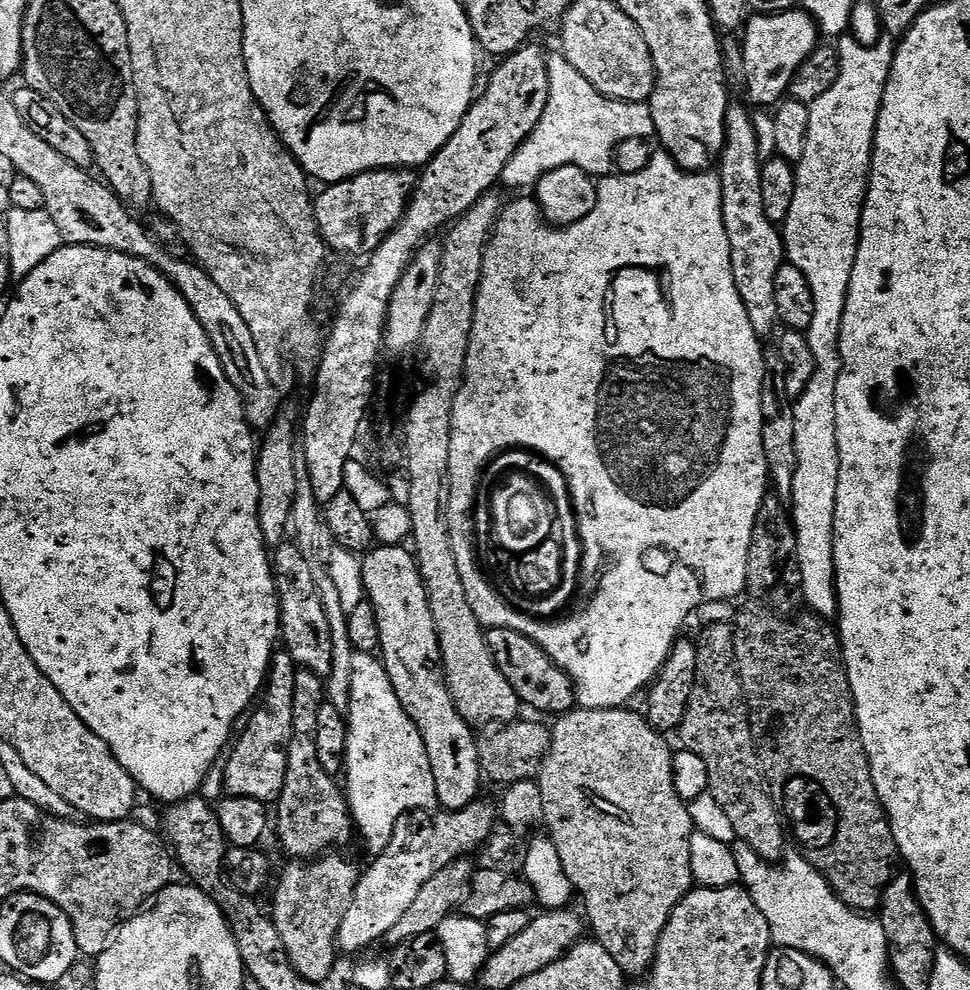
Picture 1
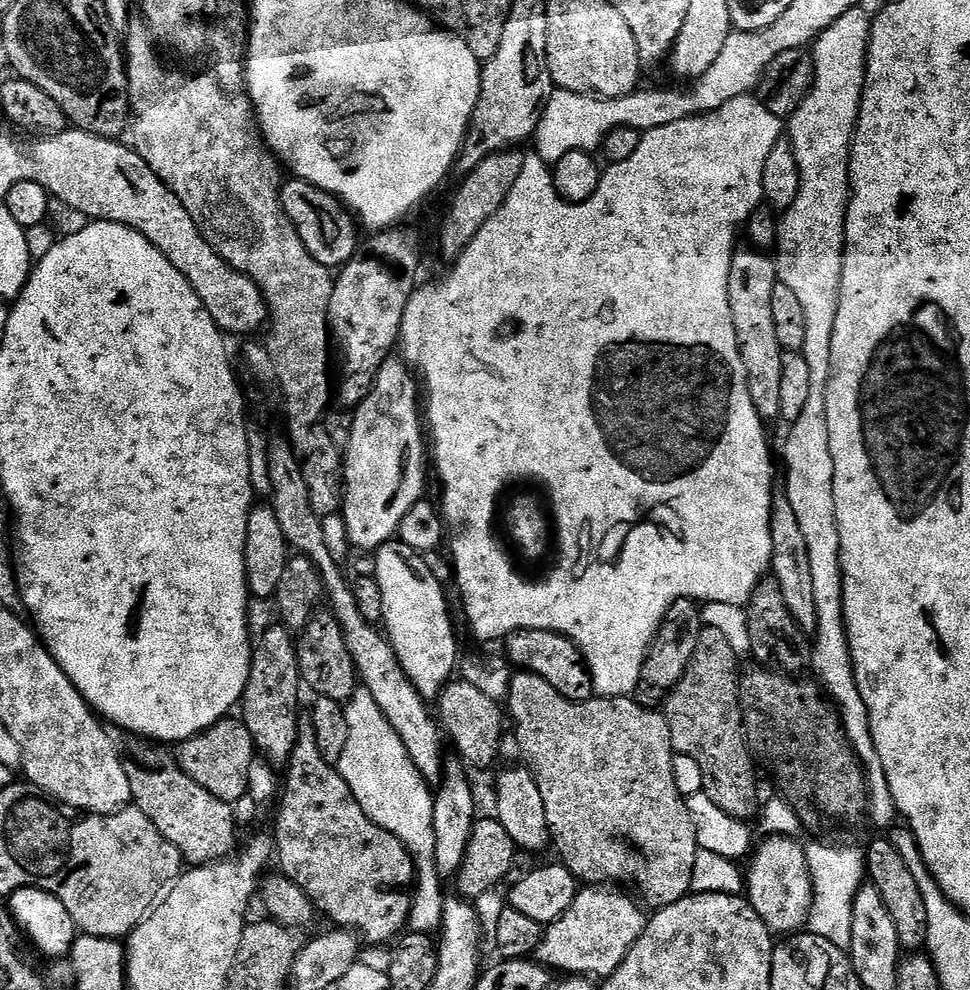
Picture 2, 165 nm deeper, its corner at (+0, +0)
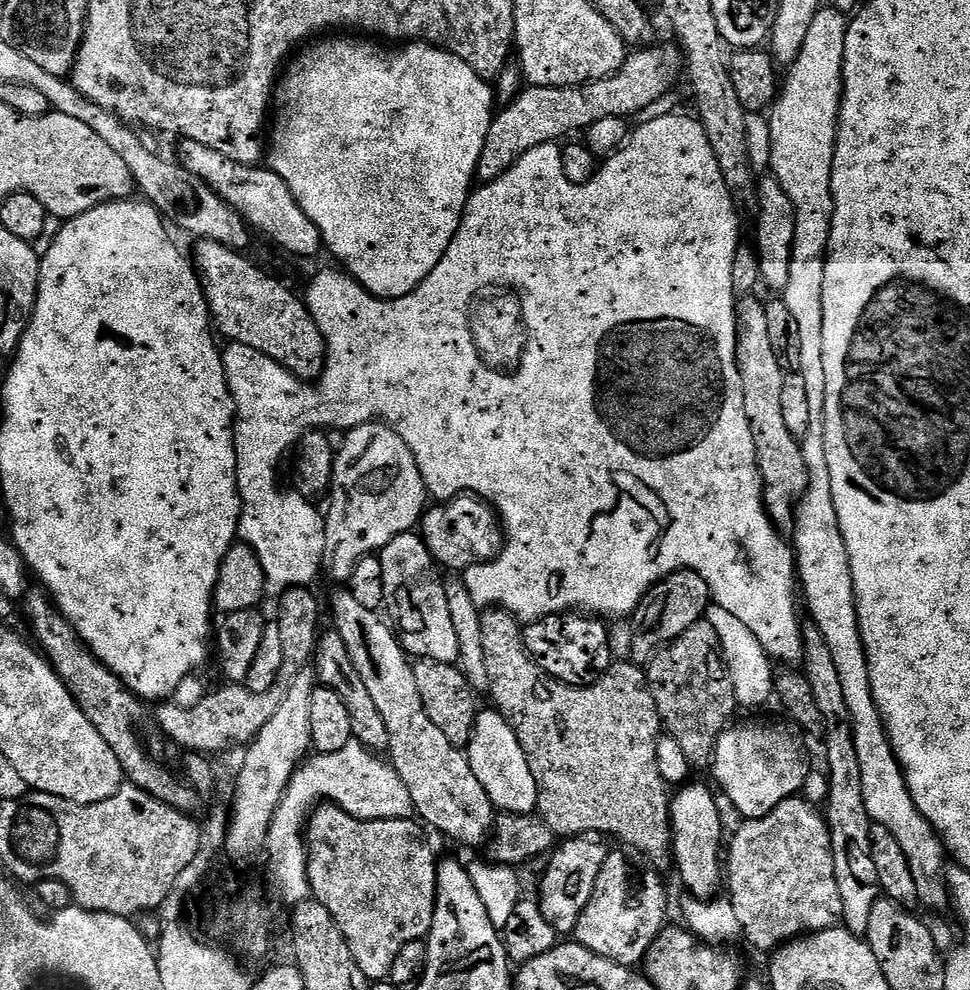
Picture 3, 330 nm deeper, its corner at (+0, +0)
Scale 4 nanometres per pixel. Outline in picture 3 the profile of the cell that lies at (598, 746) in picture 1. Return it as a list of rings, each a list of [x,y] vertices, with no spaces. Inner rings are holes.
[[[489,608],[482,615],[482,646],[486,653],[486,667],[490,673],[490,697],[494,703],[495,711],[500,713],[508,725],[514,730],[518,742],[522,746],[522,754],[526,754],[526,762],[530,762],[530,774],[534,774],[534,782],[538,786],[538,802],[536,807],[538,815],[544,824],[560,838],[574,836],[590,836],[595,834],[600,838],[613,836],[625,844],[623,847],[637,848],[648,860],[656,864],[664,864],[673,859],[672,855],[672,805],[670,803],[670,788],[664,783],[662,774],[658,774],[658,742],[662,735],[660,715],[654,706],[652,691],[648,689],[648,677],[641,665],[631,662],[613,663],[611,670],[598,682],[587,684],[585,688],[575,688],[569,684],[563,684],[555,680],[550,674],[546,674],[530,658],[530,654],[524,649],[524,628],[521,621],[503,608]]]

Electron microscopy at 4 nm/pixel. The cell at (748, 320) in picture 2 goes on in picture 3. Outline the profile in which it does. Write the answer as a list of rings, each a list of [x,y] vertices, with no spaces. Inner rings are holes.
[[[744,298],[736,309],[736,365],[742,378],[742,402],[746,410],[746,422],[750,422],[750,434],[754,434],[754,450],[760,476],[764,480],[764,509],[781,533],[788,534],[796,527],[796,510],[800,507],[808,489],[808,471],[801,441],[789,428],[782,415],[781,395],[785,370],[778,362],[778,354],[774,354],[769,339],[769,325],[766,319],[765,301]]]

